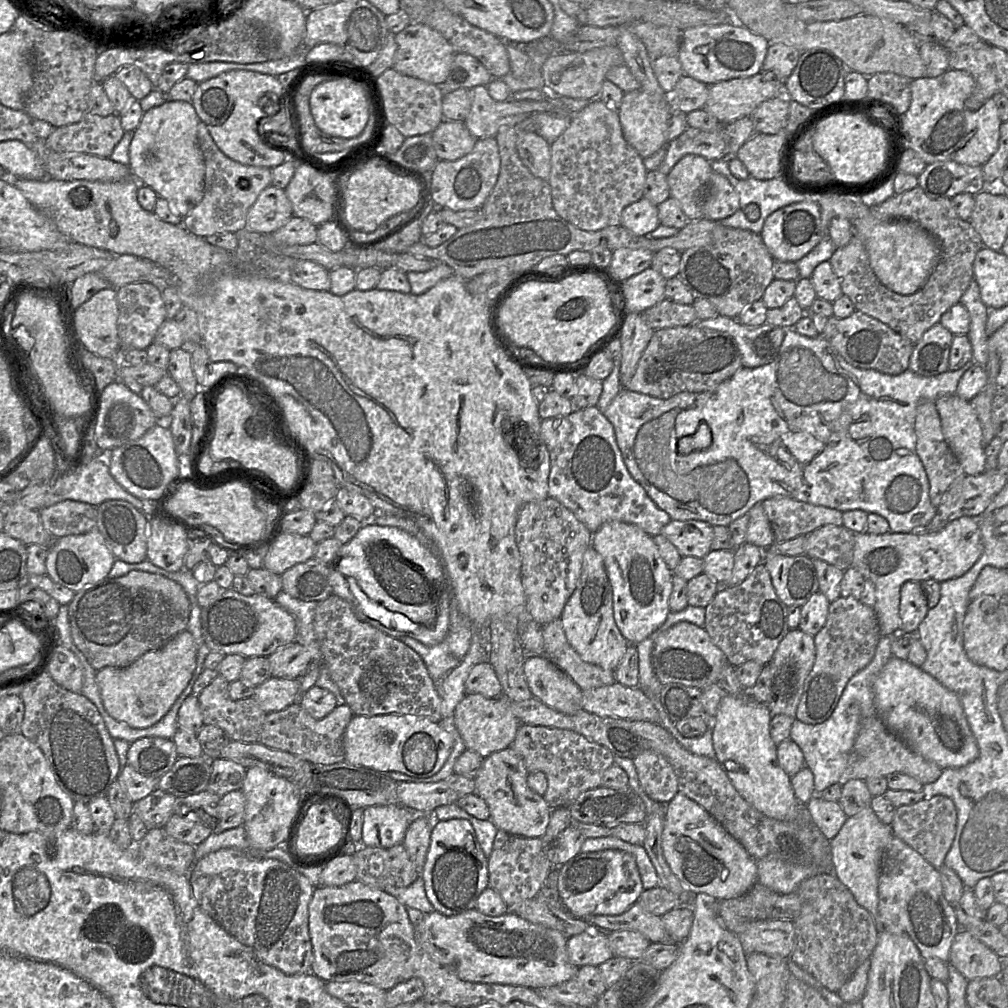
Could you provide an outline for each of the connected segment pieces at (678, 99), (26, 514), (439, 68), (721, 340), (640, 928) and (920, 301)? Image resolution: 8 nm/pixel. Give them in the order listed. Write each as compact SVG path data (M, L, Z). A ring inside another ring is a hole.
M684 74L670 95L672 109L683 114L703 109L708 95L708 85Z
M10 504L4 510L3 531L24 545L51 547L57 539L43 527L39 510L31 510L19 504Z
M410 23L395 35L397 49L392 68L397 72L440 85L447 79L455 57L450 43L436 30L422 23Z
M695 324L654 330L630 381L624 389L647 394L660 399L670 398L681 392L706 392L729 379L742 367L742 358L735 339L726 332L700 328Z
M638 902L620 915L596 915L585 920L607 933L633 930L643 934L650 943L671 942L661 917L645 911Z
M918 185L915 188L908 190L908 191L905 191L903 193L894 194L891 197L889 197L888 199L886 199L885 201L883 201L882 203L869 207L869 209L870 209L871 214L879 220L907 219L910 221L914 221L914 222L918 223L926 231L928 231L936 239L936 241L938 242L939 248L940 248L940 256L939 256L939 260L938 260L936 266L934 267L933 271L929 275L925 284L918 291L916 291L915 293L910 294L910 295L901 295L901 294L895 293L895 292L891 291L890 289L888 289L887 287L885 287L878 280L876 275L874 274L874 272L870 266L870 263L869 263L869 257L868 257L867 251L866 251L863 243L861 242L861 240L857 237L857 235L854 234L854 229L853 229L853 236L850 239L850 241L848 242L848 244L846 244L843 247L836 248L836 250L832 254L829 262L833 268L834 273L836 274L836 276L839 280L839 283L840 283L840 286L842 289L842 293L850 298L850 300L854 304L856 310L861 311L861 312L867 314L868 316L871 316L872 318L875 318L875 319L881 321L882 323L888 325L892 330L894 330L895 332L897 332L901 336L907 338L912 344L915 345L922 338L922 336L926 330L928 330L934 324L936 324L940 321L940 318L944 312L946 312L951 306L955 305L956 303L958 303L960 301L961 296L966 291L971 280L973 279L973 262L974 262L975 256L976 256L977 252L982 247L985 247L985 246L983 246L983 243L981 241L979 234L973 228L971 223L969 221L962 220L957 215L956 211L954 210L954 208L952 206L951 198L932 199L932 198L928 197L925 194L925 192L922 190L922 188Z

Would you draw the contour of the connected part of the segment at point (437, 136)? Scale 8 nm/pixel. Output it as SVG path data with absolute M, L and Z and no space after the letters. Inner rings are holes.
M443 120L431 133L439 160L454 161L470 153L477 141L464 122Z

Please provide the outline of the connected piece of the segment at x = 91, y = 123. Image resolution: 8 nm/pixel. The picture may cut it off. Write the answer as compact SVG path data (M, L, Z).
M87 112L78 122L55 128L45 143L56 152L78 152L109 158L123 134L118 114L99 116Z

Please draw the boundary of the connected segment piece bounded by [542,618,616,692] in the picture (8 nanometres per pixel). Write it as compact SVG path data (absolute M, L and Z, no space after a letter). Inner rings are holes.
M561 619L542 627L544 656L565 672L584 691L612 685L616 682L615 672L585 662L570 645Z

